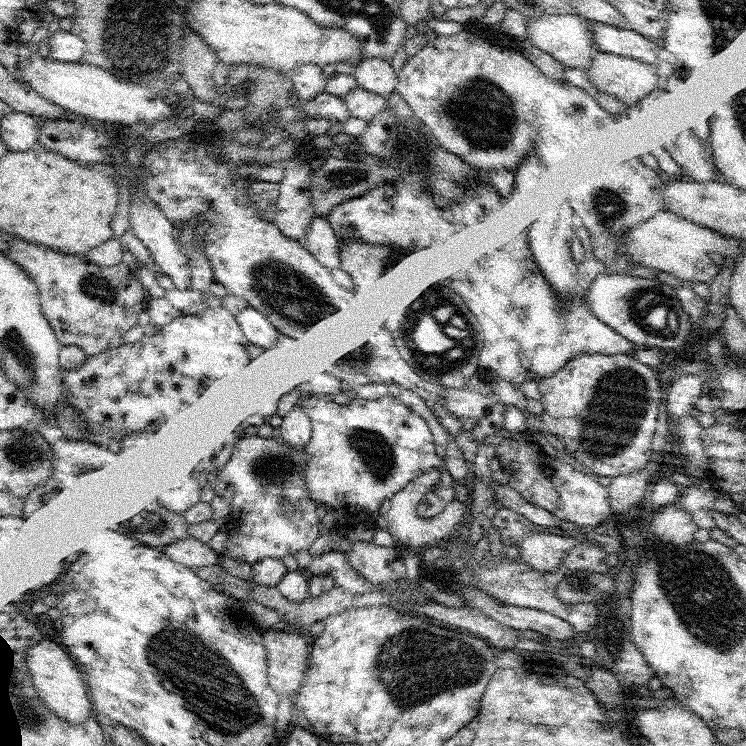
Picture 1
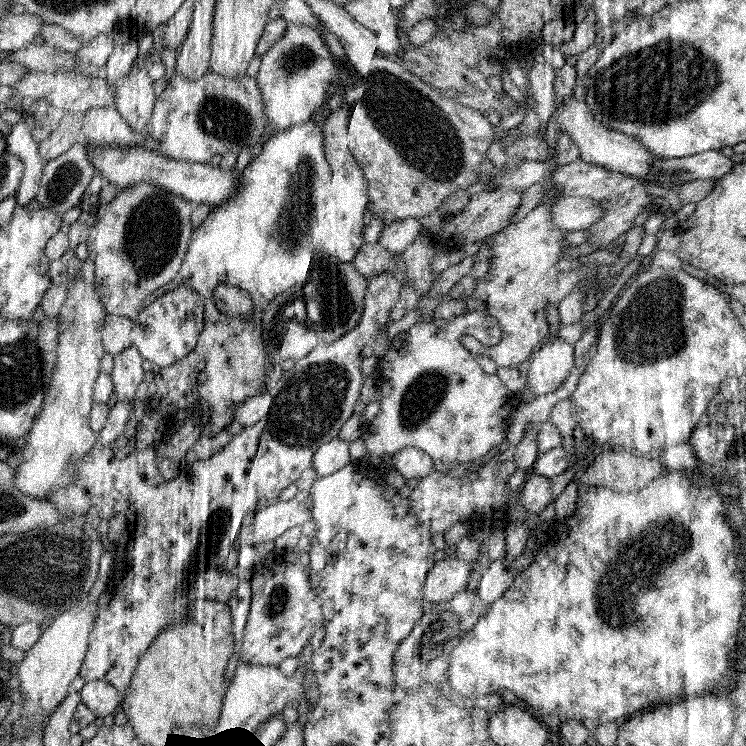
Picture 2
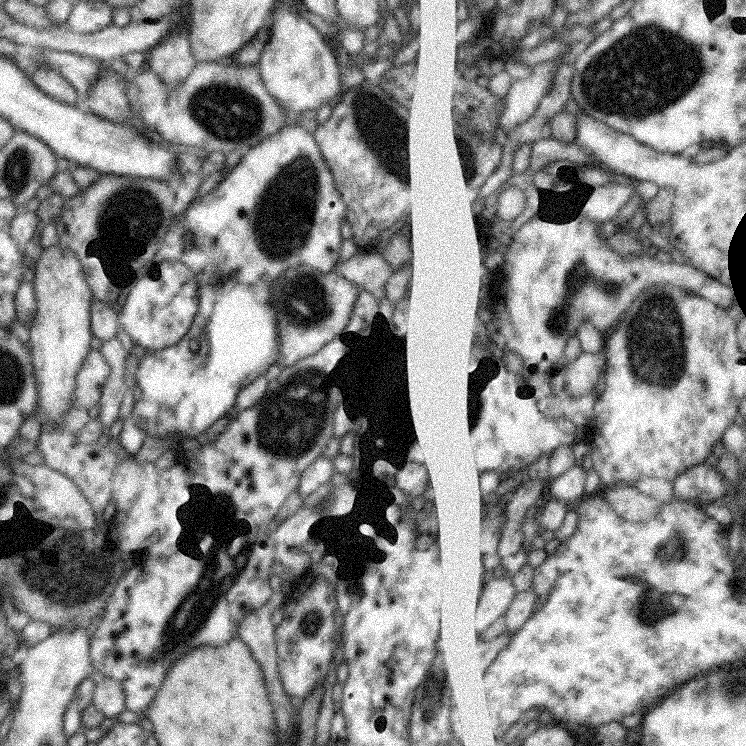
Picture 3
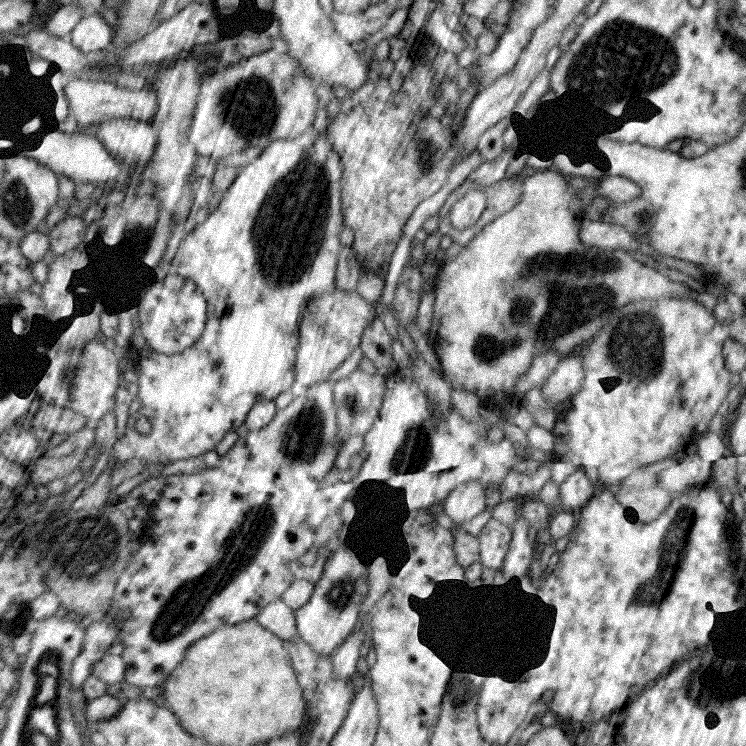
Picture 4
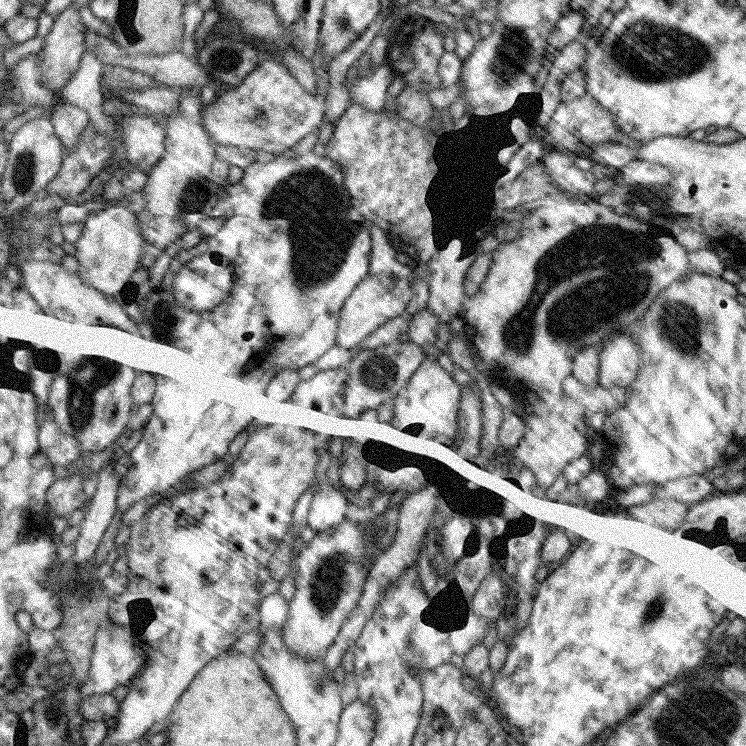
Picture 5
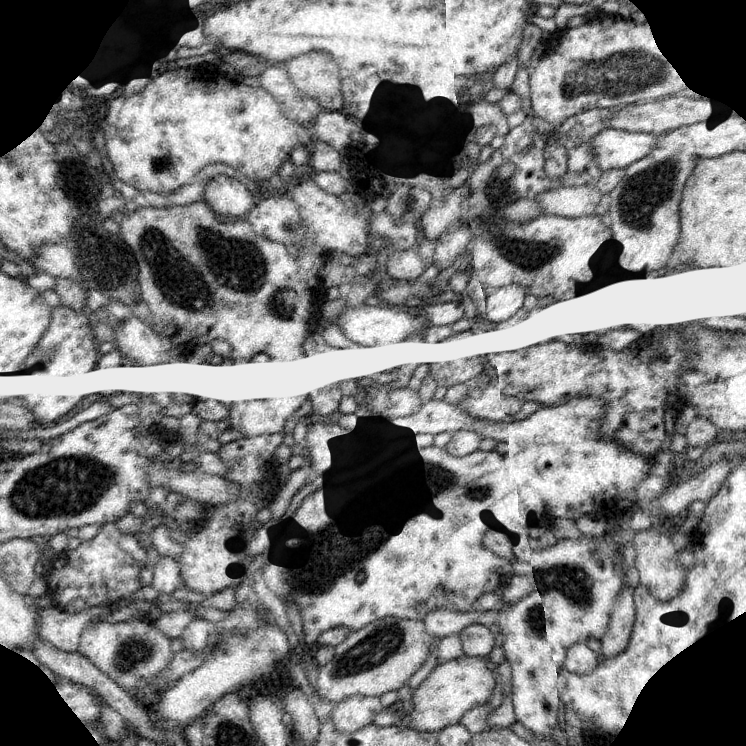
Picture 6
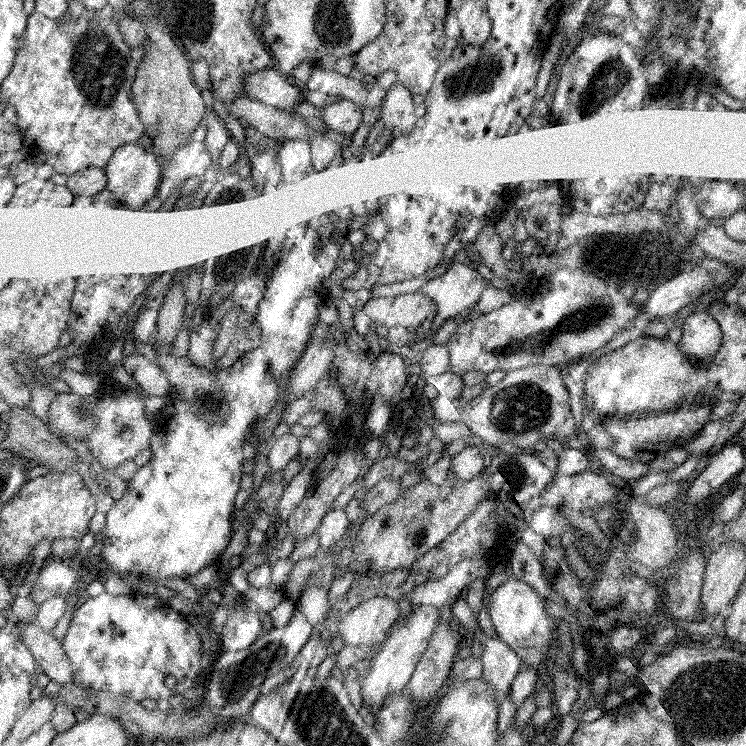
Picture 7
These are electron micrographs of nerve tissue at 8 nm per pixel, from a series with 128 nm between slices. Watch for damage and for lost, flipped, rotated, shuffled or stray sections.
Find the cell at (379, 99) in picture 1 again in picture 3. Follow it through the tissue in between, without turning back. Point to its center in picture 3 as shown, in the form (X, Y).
(114, 352)

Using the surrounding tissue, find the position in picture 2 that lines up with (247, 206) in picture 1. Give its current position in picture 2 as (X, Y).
(214, 474)

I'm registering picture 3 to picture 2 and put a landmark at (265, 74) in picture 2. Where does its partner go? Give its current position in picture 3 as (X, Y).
(264, 76)

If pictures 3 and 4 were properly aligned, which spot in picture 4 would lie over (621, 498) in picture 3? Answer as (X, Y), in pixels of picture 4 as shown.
(627, 496)

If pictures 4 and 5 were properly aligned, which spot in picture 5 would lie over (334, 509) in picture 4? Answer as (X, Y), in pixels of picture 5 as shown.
(303, 504)

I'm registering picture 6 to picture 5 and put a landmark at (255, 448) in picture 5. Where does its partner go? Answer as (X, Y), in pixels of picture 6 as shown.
(496, 433)

